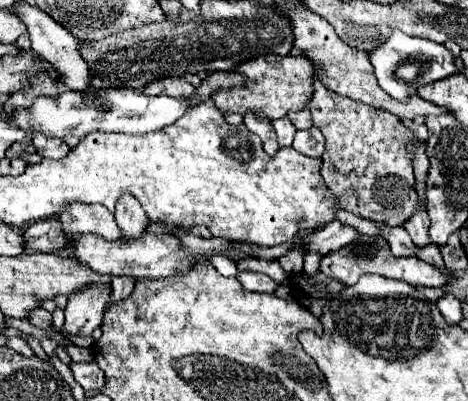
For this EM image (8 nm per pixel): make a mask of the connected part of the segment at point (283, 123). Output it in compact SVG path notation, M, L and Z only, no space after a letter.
M288 117L274 119L272 125L274 125L274 131L276 131L276 135L278 135L280 147L290 145L290 143L292 143L292 137L294 137L294 133L296 133L296 127L290 123L290 119L288 119Z

